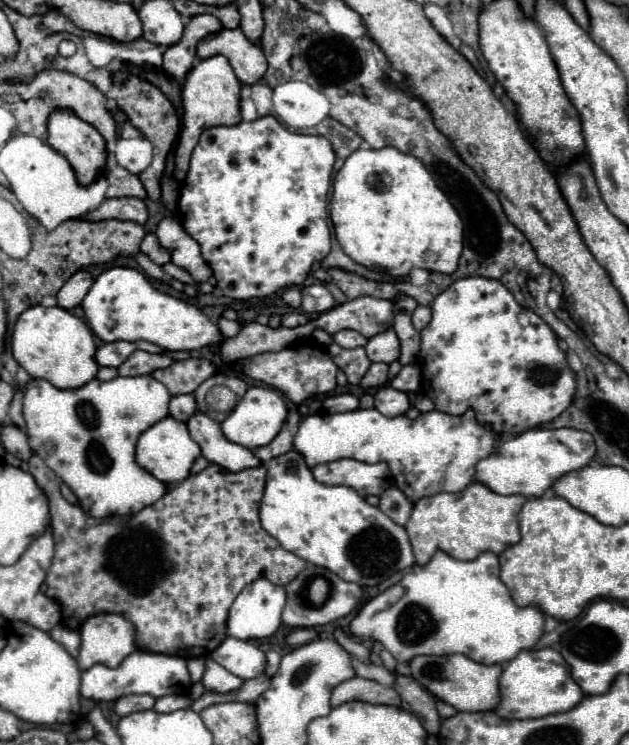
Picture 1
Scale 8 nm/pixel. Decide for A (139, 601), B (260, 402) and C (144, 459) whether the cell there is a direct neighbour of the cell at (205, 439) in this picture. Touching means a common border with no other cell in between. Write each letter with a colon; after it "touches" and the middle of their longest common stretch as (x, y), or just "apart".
A: touches (235, 471)
B: touches (231, 441)
C: touches (192, 438)

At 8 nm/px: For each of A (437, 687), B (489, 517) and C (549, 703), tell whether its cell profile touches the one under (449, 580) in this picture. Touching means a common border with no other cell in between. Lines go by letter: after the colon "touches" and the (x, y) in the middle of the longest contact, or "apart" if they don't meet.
A: touches (457, 653)
B: touches (455, 558)
C: touches (517, 654)

